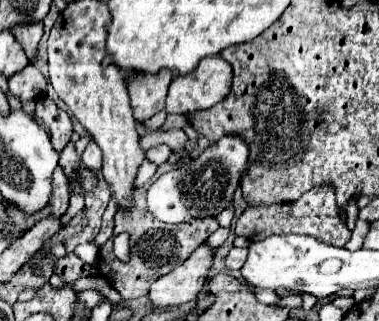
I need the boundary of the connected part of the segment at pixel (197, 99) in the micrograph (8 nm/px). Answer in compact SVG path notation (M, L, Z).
M204 58L192 74L174 78L168 90L166 112L190 114L224 100L232 84L232 66L222 58Z

